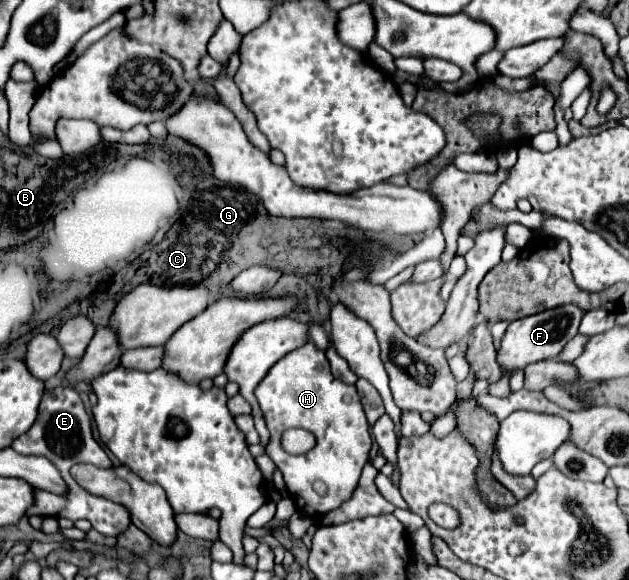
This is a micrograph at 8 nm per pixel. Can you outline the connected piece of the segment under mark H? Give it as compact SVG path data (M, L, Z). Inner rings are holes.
M306 340L306 344L288 352L286 356L282 356L268 370L264 380L256 386L254 394L258 398L262 412L264 412L266 426L272 434L272 440L266 448L266 454L280 468L282 478L286 482L286 488L288 488L290 498L294 500L296 508L308 516L314 516L314 514L330 512L332 508L338 508L344 500L348 500L348 496L352 496L352 492L360 480L364 464L370 460L370 450L372 450L370 426L366 422L366 414L364 414L364 408L360 404L360 396L356 392L356 386L350 386L342 380L336 380L328 368L328 360L326 360L324 352L320 348L316 348L316 344L312 344L312 340ZM288 428L304 428L304 430L312 432L316 436L316 446L300 456L288 454L280 444L280 438L282 438L284 430L288 430Z

